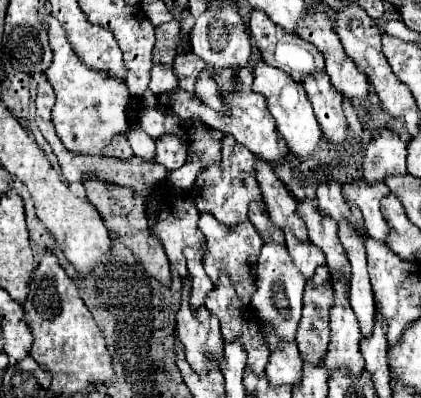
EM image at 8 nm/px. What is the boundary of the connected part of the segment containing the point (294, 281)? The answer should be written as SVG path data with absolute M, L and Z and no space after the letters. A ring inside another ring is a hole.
M274 240L264 242L260 256L258 256L258 290L252 296L252 306L256 308L258 316L270 324L282 338L294 338L298 328L298 320L302 314L302 292L304 292L306 278L294 266L288 248L284 244L274 244Z

